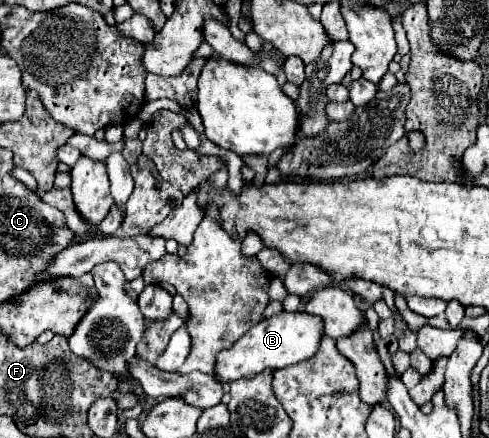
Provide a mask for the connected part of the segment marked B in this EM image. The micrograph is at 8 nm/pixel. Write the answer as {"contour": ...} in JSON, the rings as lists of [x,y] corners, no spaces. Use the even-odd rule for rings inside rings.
{"contour":[[[281,312],[277,316],[261,320],[247,334],[243,334],[229,350],[217,356],[217,378],[221,382],[233,382],[237,378],[251,378],[265,368],[279,370],[301,360],[315,356],[323,336],[323,320],[309,316],[307,312]]]}

